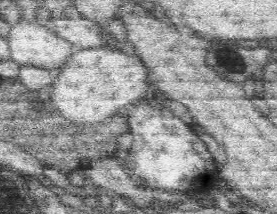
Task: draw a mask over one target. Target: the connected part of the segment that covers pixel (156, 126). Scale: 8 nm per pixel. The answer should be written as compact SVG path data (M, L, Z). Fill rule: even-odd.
M152 95L133 105L127 116L127 125L133 142L123 164L144 187L176 192L182 198L206 191L212 186L218 165L208 152L206 144L200 136L192 133L186 123L182 123L179 116L172 115L172 110L162 107L159 96Z

